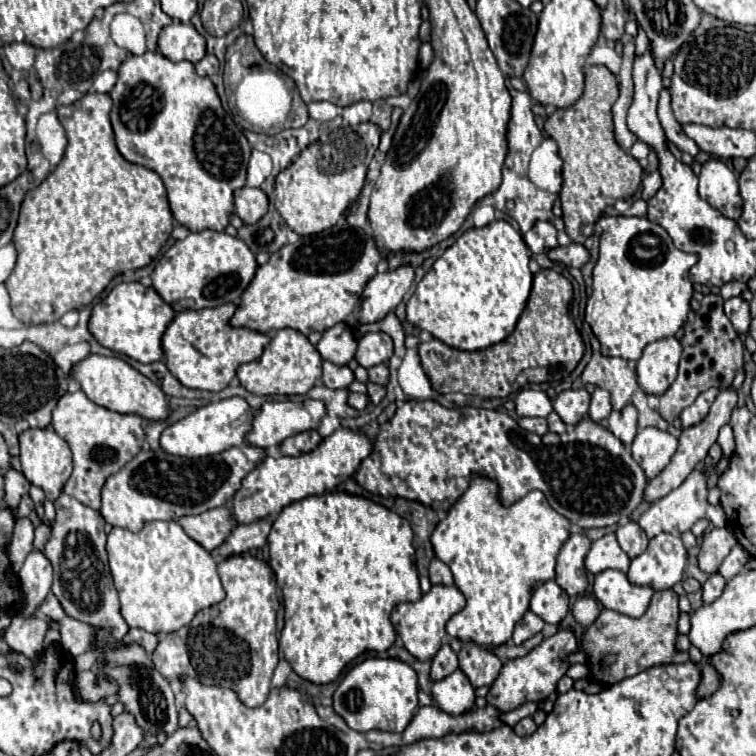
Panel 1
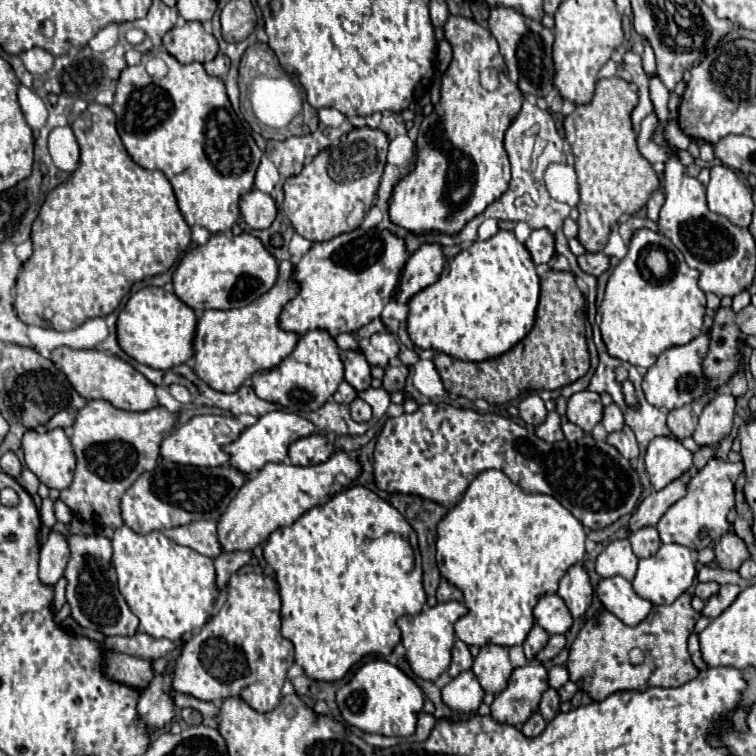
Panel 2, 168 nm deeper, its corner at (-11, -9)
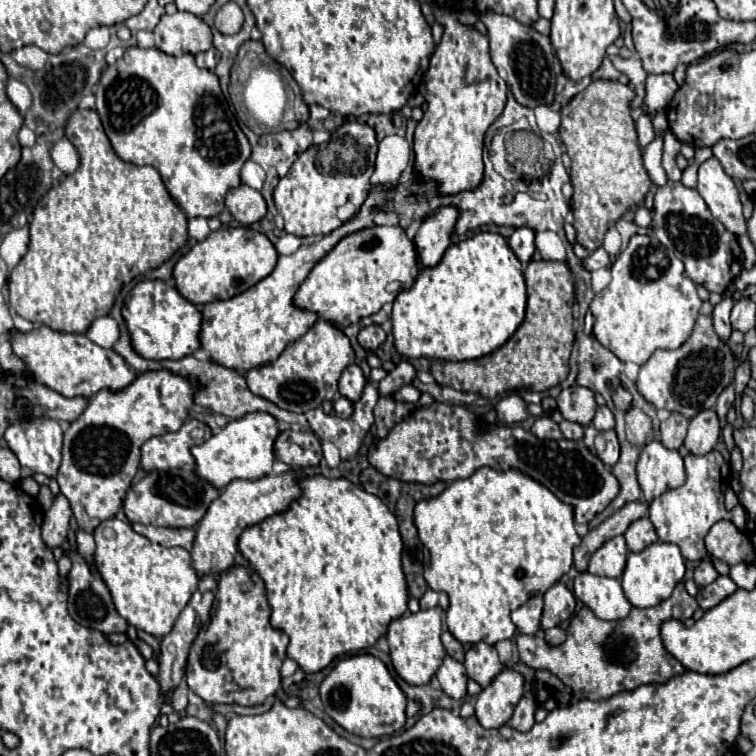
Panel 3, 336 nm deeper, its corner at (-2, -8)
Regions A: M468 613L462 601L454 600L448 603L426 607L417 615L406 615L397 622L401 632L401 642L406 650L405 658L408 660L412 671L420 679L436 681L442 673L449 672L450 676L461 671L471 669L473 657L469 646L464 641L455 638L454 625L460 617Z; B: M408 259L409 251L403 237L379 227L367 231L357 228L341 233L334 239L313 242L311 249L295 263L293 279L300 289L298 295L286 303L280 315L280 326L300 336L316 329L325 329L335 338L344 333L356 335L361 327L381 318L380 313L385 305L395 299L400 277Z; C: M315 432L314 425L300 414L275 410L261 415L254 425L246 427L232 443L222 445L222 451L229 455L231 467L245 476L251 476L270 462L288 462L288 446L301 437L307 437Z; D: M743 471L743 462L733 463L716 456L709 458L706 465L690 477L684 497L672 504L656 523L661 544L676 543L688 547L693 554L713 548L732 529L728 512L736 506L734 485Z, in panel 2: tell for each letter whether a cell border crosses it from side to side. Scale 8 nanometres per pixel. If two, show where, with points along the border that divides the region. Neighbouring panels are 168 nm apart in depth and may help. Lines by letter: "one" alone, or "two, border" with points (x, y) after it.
A: two, border (455, 638), (450, 652), (449, 671)
B: one
C: one
D: one

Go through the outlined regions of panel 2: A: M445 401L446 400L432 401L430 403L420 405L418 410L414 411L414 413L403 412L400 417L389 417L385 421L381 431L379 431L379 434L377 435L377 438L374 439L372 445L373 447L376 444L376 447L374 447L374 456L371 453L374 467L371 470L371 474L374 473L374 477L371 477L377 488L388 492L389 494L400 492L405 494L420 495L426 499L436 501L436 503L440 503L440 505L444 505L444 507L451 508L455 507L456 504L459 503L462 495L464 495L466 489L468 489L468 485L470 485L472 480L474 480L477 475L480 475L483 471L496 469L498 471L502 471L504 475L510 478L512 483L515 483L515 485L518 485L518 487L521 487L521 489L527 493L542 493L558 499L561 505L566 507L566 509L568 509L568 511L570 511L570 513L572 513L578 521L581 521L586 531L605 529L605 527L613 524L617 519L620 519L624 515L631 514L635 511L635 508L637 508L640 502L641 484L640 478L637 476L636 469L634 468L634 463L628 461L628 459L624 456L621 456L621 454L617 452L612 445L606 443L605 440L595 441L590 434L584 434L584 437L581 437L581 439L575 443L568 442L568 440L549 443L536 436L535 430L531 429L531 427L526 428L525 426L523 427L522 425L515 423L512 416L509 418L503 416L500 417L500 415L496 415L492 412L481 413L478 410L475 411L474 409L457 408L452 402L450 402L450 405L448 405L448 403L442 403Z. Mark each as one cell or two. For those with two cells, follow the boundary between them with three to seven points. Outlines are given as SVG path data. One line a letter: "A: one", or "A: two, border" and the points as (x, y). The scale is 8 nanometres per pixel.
A: one

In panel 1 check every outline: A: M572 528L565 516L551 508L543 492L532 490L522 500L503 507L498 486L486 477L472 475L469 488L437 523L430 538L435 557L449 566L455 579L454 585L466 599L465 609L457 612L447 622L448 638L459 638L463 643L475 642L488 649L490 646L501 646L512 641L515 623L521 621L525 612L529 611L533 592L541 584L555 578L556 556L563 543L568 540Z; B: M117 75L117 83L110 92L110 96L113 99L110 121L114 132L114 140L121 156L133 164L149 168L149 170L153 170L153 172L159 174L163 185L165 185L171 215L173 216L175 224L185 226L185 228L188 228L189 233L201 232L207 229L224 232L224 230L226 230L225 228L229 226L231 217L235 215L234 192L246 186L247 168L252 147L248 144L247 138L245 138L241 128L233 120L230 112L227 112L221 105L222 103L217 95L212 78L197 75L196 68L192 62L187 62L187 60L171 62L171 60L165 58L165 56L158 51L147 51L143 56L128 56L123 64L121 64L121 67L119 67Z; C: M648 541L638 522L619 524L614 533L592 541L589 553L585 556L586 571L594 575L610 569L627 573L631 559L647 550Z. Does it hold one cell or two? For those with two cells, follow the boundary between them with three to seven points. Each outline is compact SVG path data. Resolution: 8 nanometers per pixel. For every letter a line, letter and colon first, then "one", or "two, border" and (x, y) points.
A: one
B: one
C: two, border (614, 532), (618, 545), (630, 559)

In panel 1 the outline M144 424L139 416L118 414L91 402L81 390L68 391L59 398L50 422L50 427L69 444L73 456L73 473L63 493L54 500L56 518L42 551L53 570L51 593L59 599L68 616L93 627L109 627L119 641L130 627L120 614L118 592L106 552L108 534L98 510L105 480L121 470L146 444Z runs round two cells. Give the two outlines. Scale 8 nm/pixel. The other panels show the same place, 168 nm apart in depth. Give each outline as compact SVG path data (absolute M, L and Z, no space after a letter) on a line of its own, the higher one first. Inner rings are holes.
M81 390L63 394L52 411L50 422L50 427L69 444L73 456L73 473L63 487L63 493L100 510L105 480L121 470L146 444L144 424L139 416L118 414L91 402Z
M62 493L57 500L54 500L56 518L51 525L51 533L45 549L42 551L49 560L53 575L51 593L59 599L61 607L68 616L74 620L80 620L93 627L109 627L113 630L117 640L122 641L129 632L129 625L126 624L120 614L120 603L118 592L115 589L110 567L108 564L108 553L106 552L107 535L105 534L104 520L98 510L79 502L74 496Z

